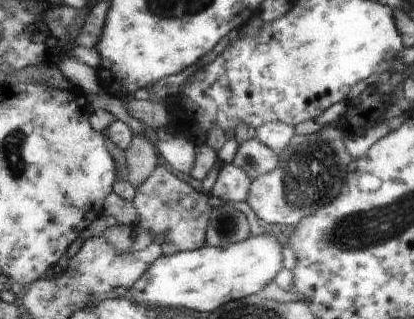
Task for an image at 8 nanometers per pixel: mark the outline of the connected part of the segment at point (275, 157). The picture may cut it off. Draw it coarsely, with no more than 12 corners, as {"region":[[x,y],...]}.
{"region":[[254,137],[238,144],[232,163],[251,181],[274,171],[280,153]]}

